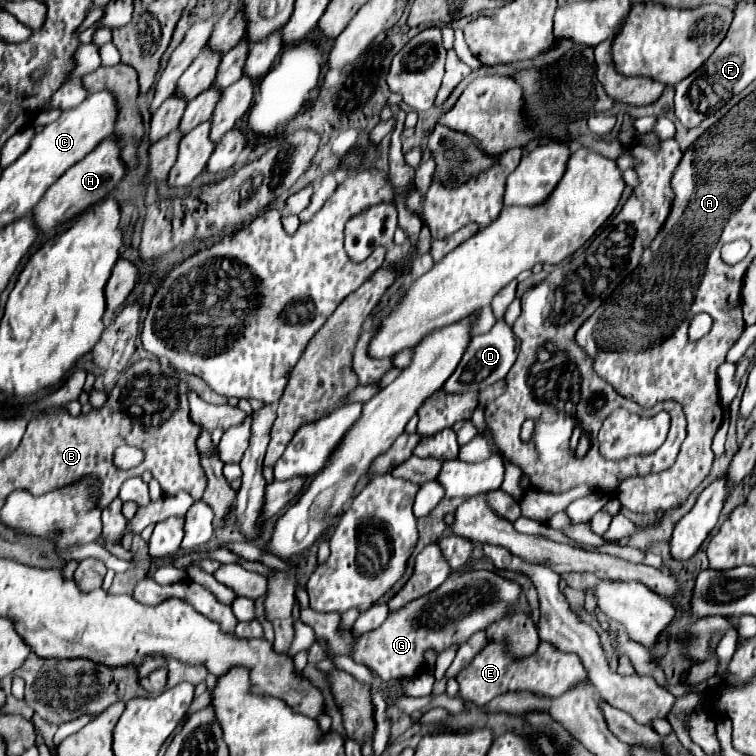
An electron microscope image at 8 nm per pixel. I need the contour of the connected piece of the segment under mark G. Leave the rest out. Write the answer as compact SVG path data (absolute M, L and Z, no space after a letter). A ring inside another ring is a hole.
M468 570L450 574L434 592L390 612L376 630L360 636L354 634L354 628L342 628L342 616L338 612L314 612L312 608L302 608L300 620L312 626L316 636L326 642L326 652L330 656L350 656L356 664L376 672L382 680L410 680L424 670L424 654L428 650L434 650L438 656L452 644L462 646L472 634L506 618L518 604L520 594L522 586L514 580L502 578L490 570Z

